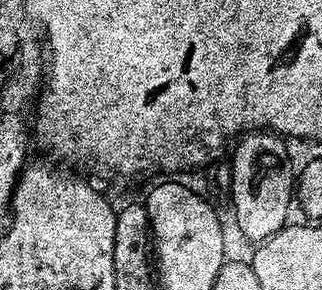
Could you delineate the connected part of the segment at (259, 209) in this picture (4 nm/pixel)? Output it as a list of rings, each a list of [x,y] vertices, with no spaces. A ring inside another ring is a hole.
[[[254,130],[245,133],[236,144],[230,164],[232,210],[241,236],[251,244],[259,244],[290,222],[288,209],[294,206],[294,170],[292,174],[288,167],[289,143],[270,130]]]

